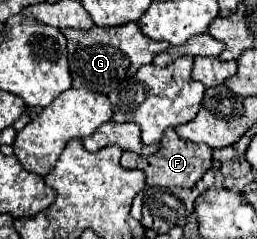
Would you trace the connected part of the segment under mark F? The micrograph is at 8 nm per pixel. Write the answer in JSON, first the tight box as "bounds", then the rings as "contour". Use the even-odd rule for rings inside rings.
{"bounds":[121,129,213,187],"contour":[[[167,129],[167,133],[163,133],[161,147],[159,147],[159,151],[155,155],[143,157],[143,155],[125,151],[121,155],[121,165],[125,169],[141,169],[141,171],[145,171],[147,185],[151,185],[151,187],[195,187],[195,183],[213,165],[211,153],[213,153],[213,149],[209,145],[187,143],[175,133],[175,129]]]}

